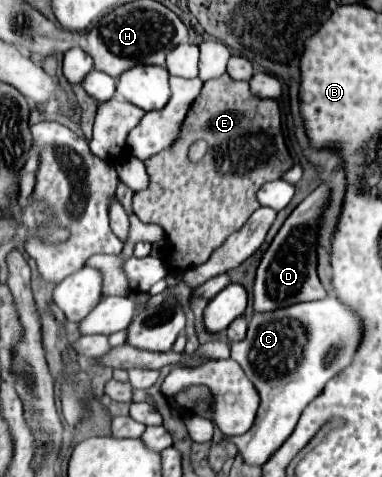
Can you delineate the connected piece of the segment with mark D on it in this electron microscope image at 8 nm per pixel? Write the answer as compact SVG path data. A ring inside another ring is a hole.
M321 184L317 190L313 190L285 220L269 248L263 252L263 258L257 266L255 282L253 282L253 308L255 312L269 312L277 308L285 308L299 302L309 300L321 300L327 296L323 290L319 278L317 278L317 254L315 254L315 242L317 242L317 224L321 210L327 200L327 186Z

